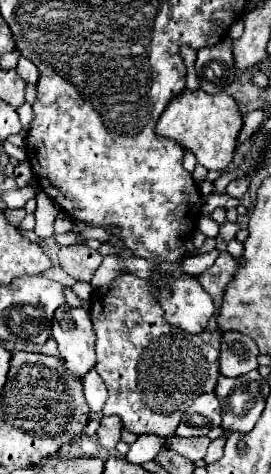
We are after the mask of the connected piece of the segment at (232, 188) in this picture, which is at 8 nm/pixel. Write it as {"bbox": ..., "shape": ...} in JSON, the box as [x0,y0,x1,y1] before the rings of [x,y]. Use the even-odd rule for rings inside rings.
{"bbox":[226,178,248,198],"shape":[[[242,178],[242,180],[233,180],[226,187],[226,193],[230,194],[233,198],[242,198],[246,190],[248,190],[248,180],[246,180],[246,178]]]}

